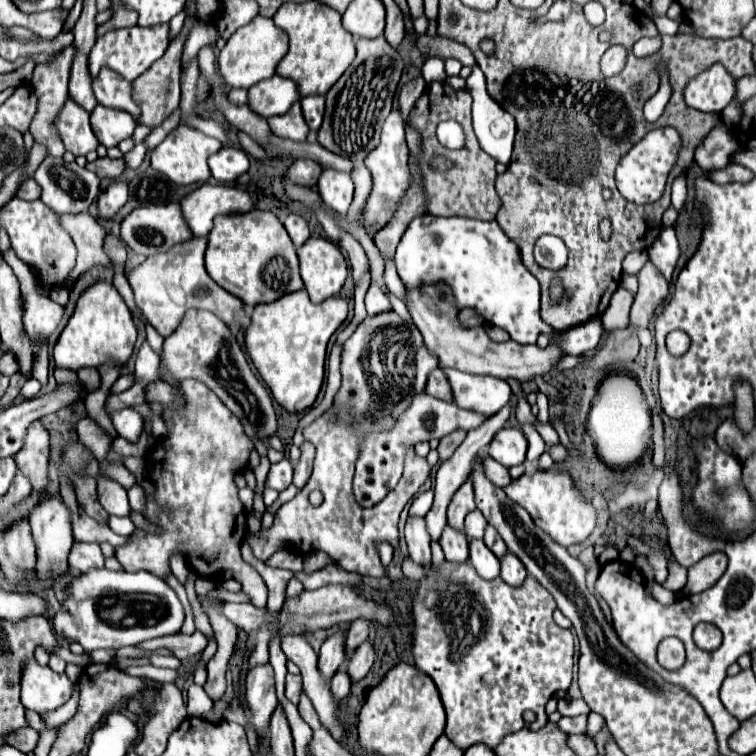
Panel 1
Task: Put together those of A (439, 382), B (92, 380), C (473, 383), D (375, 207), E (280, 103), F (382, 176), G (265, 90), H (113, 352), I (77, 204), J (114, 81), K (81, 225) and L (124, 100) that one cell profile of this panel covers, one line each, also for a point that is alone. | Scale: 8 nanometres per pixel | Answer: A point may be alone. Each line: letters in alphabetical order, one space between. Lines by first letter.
A
B
C
D F
E G
H
I
J L
K

